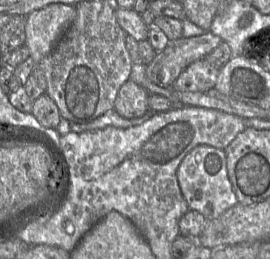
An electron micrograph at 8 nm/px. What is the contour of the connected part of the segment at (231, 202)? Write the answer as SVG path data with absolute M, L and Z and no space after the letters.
M198 145L182 160L177 170L178 184L188 208L200 212L207 220L215 219L238 203L228 177L225 151Z

